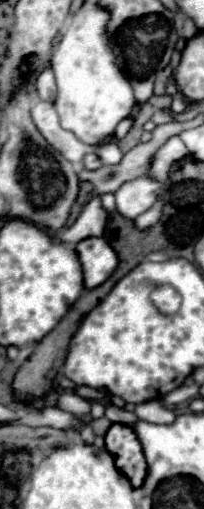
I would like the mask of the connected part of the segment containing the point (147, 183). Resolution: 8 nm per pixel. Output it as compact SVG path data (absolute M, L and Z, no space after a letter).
M148 175L124 183L116 191L116 211L126 219L136 219L140 213L150 209L160 195L162 185Z

